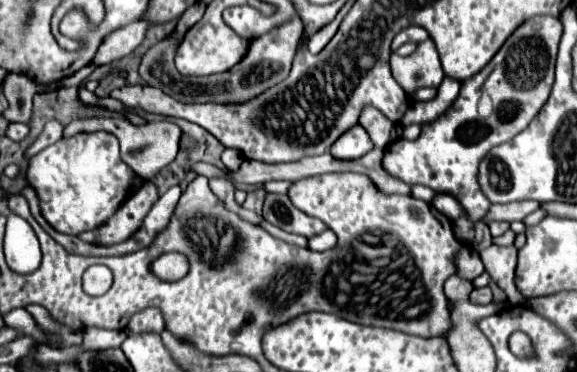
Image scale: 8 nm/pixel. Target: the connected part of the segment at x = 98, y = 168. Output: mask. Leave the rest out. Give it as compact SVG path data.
M82 132L72 138L60 138L56 144L32 156L26 170L28 186L36 190L36 196L40 200L40 210L46 222L54 226L54 230L74 236L86 230L96 230L102 226L102 222L108 222L116 214L120 204L126 198L130 198L134 190L134 176L136 174L130 170L130 166L120 160L118 140L108 132Z

